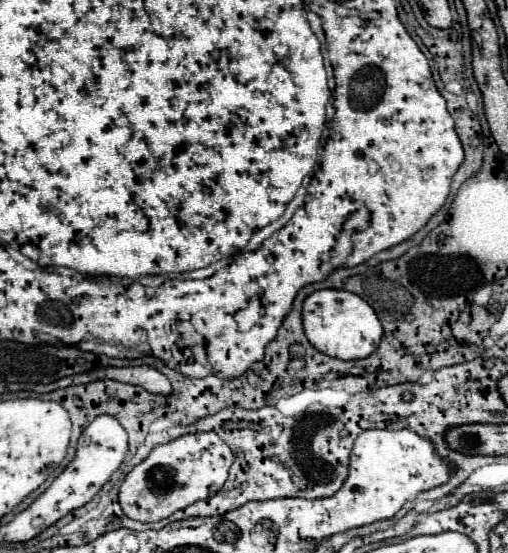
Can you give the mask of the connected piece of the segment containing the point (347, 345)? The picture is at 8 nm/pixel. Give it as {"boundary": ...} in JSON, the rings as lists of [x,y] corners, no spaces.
{"boundary":[[[318,290],[310,294],[302,308],[302,320],[310,344],[322,354],[340,360],[368,358],[378,348],[384,332],[374,308],[346,290]]]}

